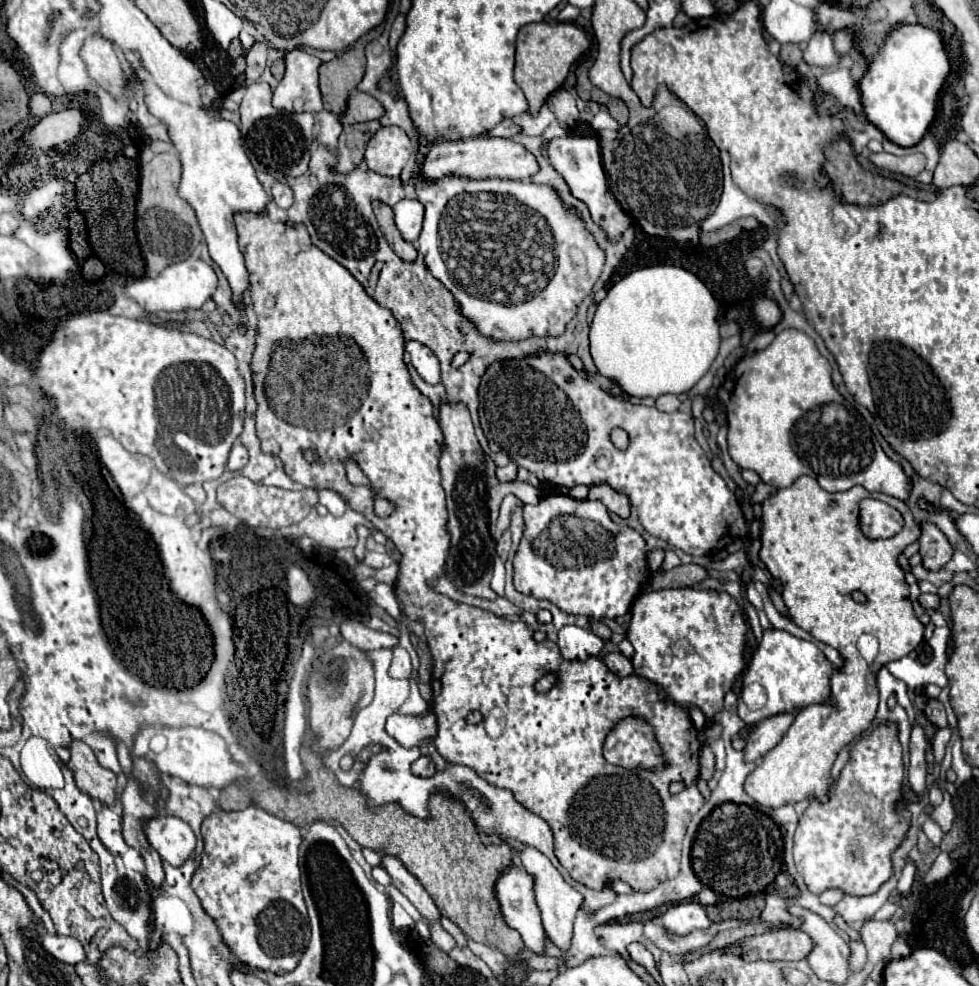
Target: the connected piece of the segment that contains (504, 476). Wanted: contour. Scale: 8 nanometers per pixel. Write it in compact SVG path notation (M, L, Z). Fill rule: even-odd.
M513 461L507 467L497 469L497 479L499 481L515 481L515 477L517 477L517 465Z

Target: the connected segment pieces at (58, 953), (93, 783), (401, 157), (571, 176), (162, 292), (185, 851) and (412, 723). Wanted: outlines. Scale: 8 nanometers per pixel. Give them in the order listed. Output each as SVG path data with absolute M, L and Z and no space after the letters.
M43 933L39 937L41 945L59 961L69 963L69 965L77 965L81 961L85 961L85 951L83 945L79 945L79 941L75 941L73 937L61 937L61 935L47 935Z
M73 741L69 751L71 759L67 765L75 775L77 787L105 805L115 805L117 803L115 773L101 767L95 753L81 741Z
M381 127L367 143L365 163L371 171L385 177L399 177L413 153L411 139L399 127Z
M557 137L557 139L549 141L547 157L549 157L551 165L565 177L567 185L571 187L573 197L585 201L589 211L591 211L593 221L599 223L601 229L613 241L617 241L623 235L623 231L630 227L633 222L629 214L622 209L607 189L607 177L605 177L605 171L601 165L599 141L595 137Z
M189 257L185 261L179 261L179 263L165 267L155 279L145 277L145 279L139 279L139 281L127 285L125 293L131 299L135 299L149 313L159 313L159 311L201 309L201 305L215 293L215 289L217 289L217 275L215 275L213 267L201 259Z
M157 815L145 821L145 835L161 859L173 867L183 865L193 855L197 843L191 827L171 815Z
M427 709L423 715L401 715L395 713L387 719L385 731L399 741L401 747L423 747L427 741L433 741L437 735L437 717L431 709Z

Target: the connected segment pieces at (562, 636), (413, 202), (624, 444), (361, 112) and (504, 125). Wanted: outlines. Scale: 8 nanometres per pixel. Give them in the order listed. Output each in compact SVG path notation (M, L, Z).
M565 625L559 631L559 641L557 641L561 655L569 661L573 659L589 659L601 653L603 649L603 639L597 637L589 629L581 629L577 625Z
M403 199L401 203L397 203L393 207L393 215L395 215L395 223L397 223L397 229L401 231L403 239L413 243L421 233L423 205L417 199Z
M615 428L611 432L611 440L613 444L620 450L625 450L629 445L628 435L621 428Z
M355 91L349 97L347 111L343 113L341 121L343 123L361 123L361 121L371 121L371 119L381 119L385 113L385 107L371 97L369 93Z
M503 119L495 129L491 129L487 135L491 135L491 137L513 137L513 135L517 135L517 133L521 133L521 127L519 125L515 125L511 119Z

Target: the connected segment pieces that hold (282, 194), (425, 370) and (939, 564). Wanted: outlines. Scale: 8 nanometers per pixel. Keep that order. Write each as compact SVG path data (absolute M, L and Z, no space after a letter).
M275 183L273 189L271 189L271 195L273 195L273 201L281 207L281 209L289 209L291 203L293 203L293 191L289 185L285 183Z
M407 341L405 351L409 353L411 365L417 369L417 373L421 375L423 381L437 385L441 383L441 375L439 375L439 361L435 357L435 353L431 353L431 349L427 349L423 343L419 341Z
M923 523L921 531L923 533L919 537L919 555L923 567L929 571L943 569L943 565L953 557L951 543L933 523Z

